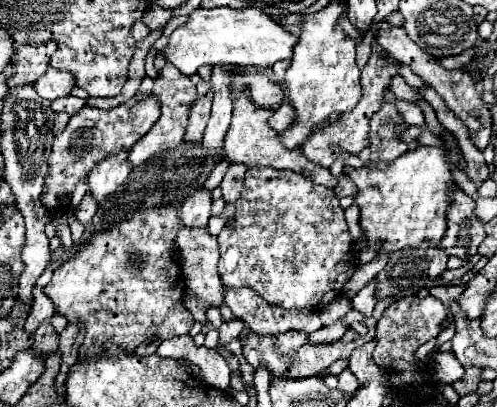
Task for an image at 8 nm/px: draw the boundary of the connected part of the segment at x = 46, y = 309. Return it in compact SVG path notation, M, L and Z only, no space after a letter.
M34 290L34 302L32 302L32 310L24 322L24 328L28 330L28 334L34 334L34 330L40 326L42 320L50 320L54 316L54 304L52 300L40 290Z

